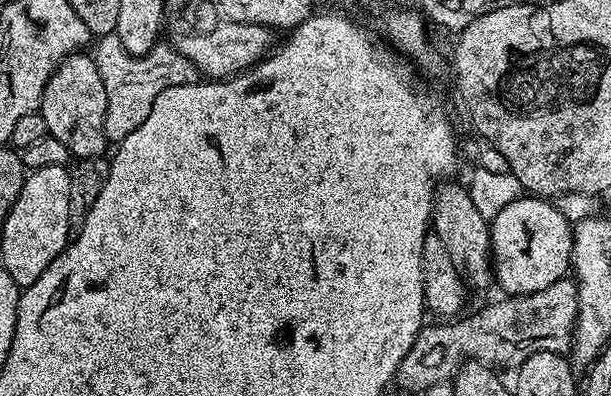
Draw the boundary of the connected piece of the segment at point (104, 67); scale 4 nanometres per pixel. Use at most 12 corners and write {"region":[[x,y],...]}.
{"region":[[115,33],[94,58],[106,85],[106,137],[130,137],[162,89],[197,82],[167,41],[126,53]]}

